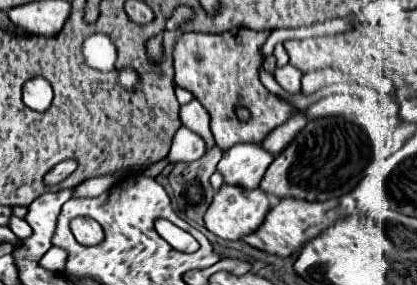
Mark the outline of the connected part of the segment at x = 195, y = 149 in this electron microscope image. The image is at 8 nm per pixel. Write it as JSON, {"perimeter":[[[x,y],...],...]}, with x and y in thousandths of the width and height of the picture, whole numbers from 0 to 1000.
{"perimeter":[[[432,449],[417,477],[412,526],[403,540],[403,561],[412,575],[422,568],[460,568],[494,540],[494,498],[470,463],[456,463],[451,449]]]}

